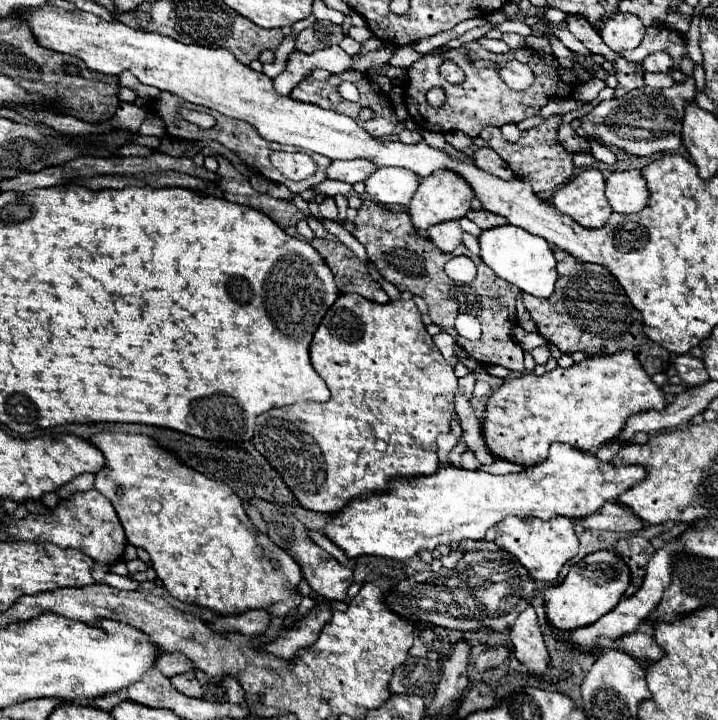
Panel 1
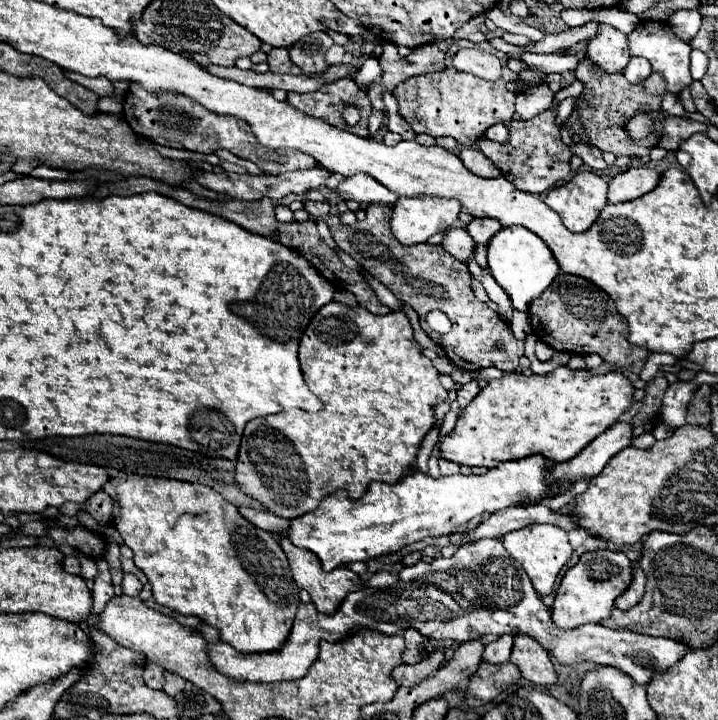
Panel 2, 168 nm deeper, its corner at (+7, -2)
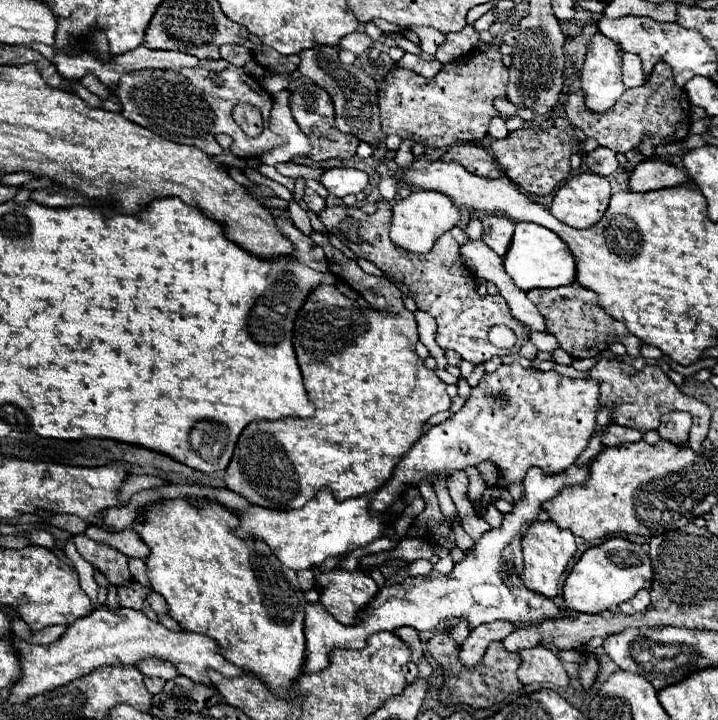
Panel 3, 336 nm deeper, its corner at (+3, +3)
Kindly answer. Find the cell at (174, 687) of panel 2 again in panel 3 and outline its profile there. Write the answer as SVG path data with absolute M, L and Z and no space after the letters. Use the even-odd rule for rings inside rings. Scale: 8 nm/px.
M155 657L137 663L137 667L139 667L141 673L145 673L149 677L161 677L163 681L171 681L171 679L175 679L179 675L173 663L163 661L163 659L155 659Z

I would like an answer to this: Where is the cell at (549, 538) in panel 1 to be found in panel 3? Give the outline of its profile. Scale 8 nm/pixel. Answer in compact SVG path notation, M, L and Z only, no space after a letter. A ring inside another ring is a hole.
M535 521L529 525L527 533L523 535L523 559L525 559L525 571L523 571L523 581L525 585L549 599L559 595L559 579L563 571L567 569L569 561L573 559L577 551L575 537L571 531L559 529L553 521Z

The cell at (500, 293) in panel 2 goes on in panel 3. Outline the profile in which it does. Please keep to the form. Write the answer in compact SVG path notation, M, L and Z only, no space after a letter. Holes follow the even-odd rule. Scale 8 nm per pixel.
M519 323L519 325L527 331L529 339L531 339L531 341L533 341L533 345L537 347L537 351L547 351L547 353L551 353L553 349L557 349L557 339L555 339L553 335L539 333L539 331L531 331L531 327L525 327L523 323Z

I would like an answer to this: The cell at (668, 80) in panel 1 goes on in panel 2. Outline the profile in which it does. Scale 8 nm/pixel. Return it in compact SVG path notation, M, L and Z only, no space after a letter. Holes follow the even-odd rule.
M669 92L663 96L662 108L670 115L678 117L687 117L687 112L683 108L679 97Z

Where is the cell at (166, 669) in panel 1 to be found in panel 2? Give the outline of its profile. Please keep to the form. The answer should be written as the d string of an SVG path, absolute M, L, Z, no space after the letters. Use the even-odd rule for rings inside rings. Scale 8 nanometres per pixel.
M149 662L149 666L143 672L145 684L153 690L161 690L163 688L163 668L159 668L155 662Z

